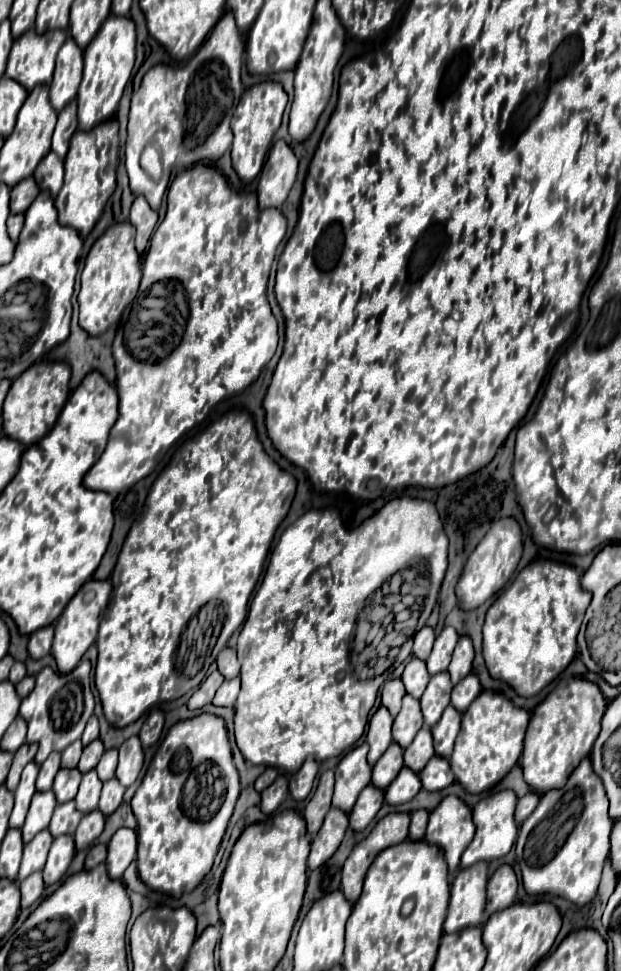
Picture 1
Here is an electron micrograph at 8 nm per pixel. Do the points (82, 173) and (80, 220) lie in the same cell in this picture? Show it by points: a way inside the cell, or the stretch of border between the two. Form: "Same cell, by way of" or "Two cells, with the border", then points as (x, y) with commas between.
Same cell, by way of (77, 218)

